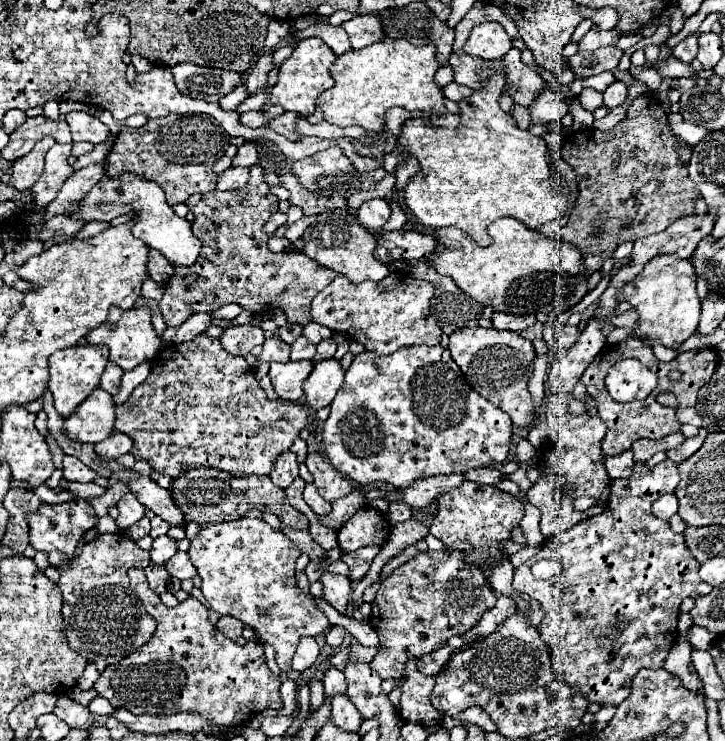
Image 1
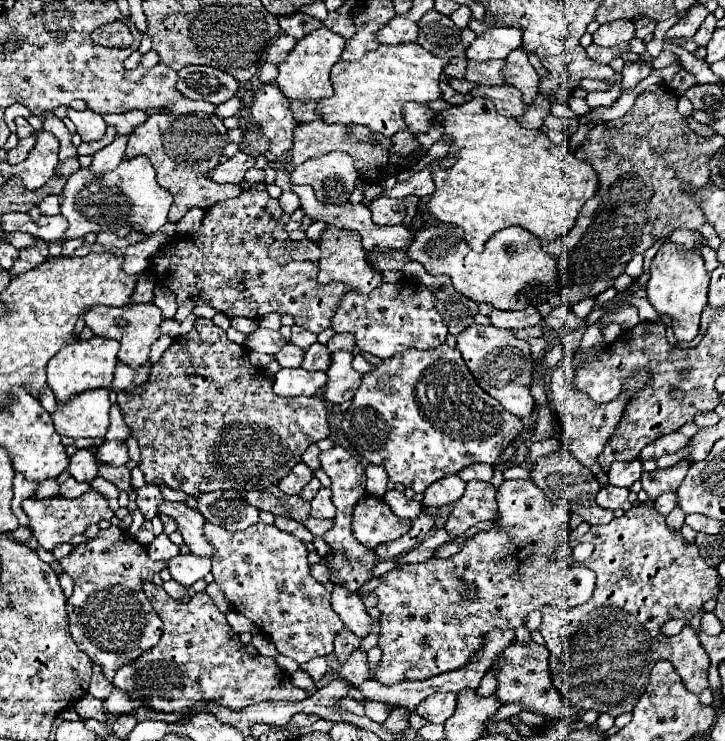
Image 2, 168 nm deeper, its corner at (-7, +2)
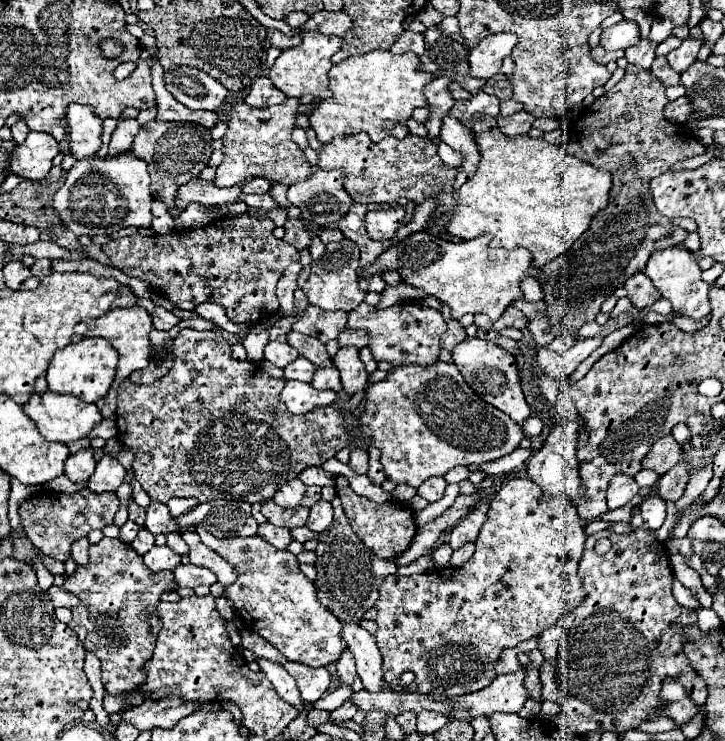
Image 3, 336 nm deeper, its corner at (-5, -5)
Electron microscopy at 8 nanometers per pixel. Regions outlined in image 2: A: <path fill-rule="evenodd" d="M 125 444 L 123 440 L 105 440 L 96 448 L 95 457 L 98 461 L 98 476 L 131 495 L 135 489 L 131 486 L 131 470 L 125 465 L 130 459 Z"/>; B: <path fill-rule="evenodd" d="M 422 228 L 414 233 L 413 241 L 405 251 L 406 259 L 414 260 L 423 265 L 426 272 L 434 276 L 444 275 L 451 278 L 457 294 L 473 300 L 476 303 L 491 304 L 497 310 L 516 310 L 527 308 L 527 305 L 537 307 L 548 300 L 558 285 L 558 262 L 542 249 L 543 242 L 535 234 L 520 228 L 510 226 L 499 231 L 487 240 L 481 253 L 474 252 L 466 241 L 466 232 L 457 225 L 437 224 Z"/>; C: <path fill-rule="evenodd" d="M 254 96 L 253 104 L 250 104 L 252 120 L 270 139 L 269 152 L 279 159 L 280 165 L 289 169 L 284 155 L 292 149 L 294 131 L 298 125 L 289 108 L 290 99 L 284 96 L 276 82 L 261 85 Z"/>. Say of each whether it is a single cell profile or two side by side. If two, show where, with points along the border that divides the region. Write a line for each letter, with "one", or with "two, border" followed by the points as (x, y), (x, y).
A: two, border (98, 463), (106, 463), (109, 466), (125, 466)
B: one
C: one

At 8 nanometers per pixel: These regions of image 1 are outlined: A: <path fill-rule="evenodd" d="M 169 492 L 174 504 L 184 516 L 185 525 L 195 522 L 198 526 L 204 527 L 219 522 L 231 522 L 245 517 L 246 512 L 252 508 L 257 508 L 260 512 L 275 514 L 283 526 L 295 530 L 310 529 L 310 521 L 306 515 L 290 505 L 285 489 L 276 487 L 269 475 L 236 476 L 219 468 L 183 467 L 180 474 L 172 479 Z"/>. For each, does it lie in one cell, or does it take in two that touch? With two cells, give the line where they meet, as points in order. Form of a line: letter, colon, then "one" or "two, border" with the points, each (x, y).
A: one

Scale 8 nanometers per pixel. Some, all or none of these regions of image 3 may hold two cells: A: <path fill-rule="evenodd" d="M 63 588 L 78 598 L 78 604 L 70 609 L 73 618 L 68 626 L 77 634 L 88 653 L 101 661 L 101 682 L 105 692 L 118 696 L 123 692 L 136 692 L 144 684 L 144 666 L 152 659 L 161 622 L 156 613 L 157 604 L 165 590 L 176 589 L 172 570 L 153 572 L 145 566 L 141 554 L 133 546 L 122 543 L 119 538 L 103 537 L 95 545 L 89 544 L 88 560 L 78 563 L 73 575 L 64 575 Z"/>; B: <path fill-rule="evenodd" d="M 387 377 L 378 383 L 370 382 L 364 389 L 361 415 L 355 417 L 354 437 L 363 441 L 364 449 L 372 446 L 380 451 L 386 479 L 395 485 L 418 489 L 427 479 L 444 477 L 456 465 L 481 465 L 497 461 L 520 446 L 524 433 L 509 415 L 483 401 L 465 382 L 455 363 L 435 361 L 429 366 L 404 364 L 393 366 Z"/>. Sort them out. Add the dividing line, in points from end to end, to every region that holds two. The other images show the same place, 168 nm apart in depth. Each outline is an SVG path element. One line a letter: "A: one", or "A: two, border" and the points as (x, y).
A: one
B: one

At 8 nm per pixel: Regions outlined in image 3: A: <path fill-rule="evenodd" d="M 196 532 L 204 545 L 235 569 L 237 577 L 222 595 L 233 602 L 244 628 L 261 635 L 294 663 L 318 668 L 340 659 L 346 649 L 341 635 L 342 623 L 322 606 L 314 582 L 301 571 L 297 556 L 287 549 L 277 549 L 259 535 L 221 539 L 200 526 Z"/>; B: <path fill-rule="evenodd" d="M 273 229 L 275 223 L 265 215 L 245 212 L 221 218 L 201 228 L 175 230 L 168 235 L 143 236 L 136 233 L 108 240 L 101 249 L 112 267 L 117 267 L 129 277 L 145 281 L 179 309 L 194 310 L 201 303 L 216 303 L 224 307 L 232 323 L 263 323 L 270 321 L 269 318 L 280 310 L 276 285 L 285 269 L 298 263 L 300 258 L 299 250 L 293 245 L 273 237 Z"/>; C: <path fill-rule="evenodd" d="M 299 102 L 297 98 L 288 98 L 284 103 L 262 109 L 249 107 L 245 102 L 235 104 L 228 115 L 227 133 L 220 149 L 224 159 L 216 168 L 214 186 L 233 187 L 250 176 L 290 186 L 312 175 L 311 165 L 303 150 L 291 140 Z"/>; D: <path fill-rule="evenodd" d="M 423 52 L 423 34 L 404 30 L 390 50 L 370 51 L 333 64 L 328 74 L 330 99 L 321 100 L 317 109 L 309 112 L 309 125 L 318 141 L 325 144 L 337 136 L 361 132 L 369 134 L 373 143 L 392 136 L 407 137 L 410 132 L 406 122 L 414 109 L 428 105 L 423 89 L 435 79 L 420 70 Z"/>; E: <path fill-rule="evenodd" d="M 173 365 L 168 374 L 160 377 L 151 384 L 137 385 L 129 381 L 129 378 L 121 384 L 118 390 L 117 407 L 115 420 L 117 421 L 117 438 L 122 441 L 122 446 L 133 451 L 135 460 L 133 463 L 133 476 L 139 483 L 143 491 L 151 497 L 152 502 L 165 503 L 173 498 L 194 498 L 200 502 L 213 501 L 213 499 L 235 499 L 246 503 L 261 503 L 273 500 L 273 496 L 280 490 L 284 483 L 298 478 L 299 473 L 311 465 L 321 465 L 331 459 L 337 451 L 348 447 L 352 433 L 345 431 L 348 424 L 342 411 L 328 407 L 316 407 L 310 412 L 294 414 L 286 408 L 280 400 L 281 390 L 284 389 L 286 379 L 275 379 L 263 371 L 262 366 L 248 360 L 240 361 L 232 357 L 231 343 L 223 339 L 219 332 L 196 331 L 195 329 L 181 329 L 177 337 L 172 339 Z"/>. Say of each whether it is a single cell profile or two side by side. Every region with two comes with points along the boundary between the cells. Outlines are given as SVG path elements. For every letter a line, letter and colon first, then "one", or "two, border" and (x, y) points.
A: one
B: one
C: one
D: two, border (389, 50), (394, 53), (412, 51), (419, 56)
E: one

